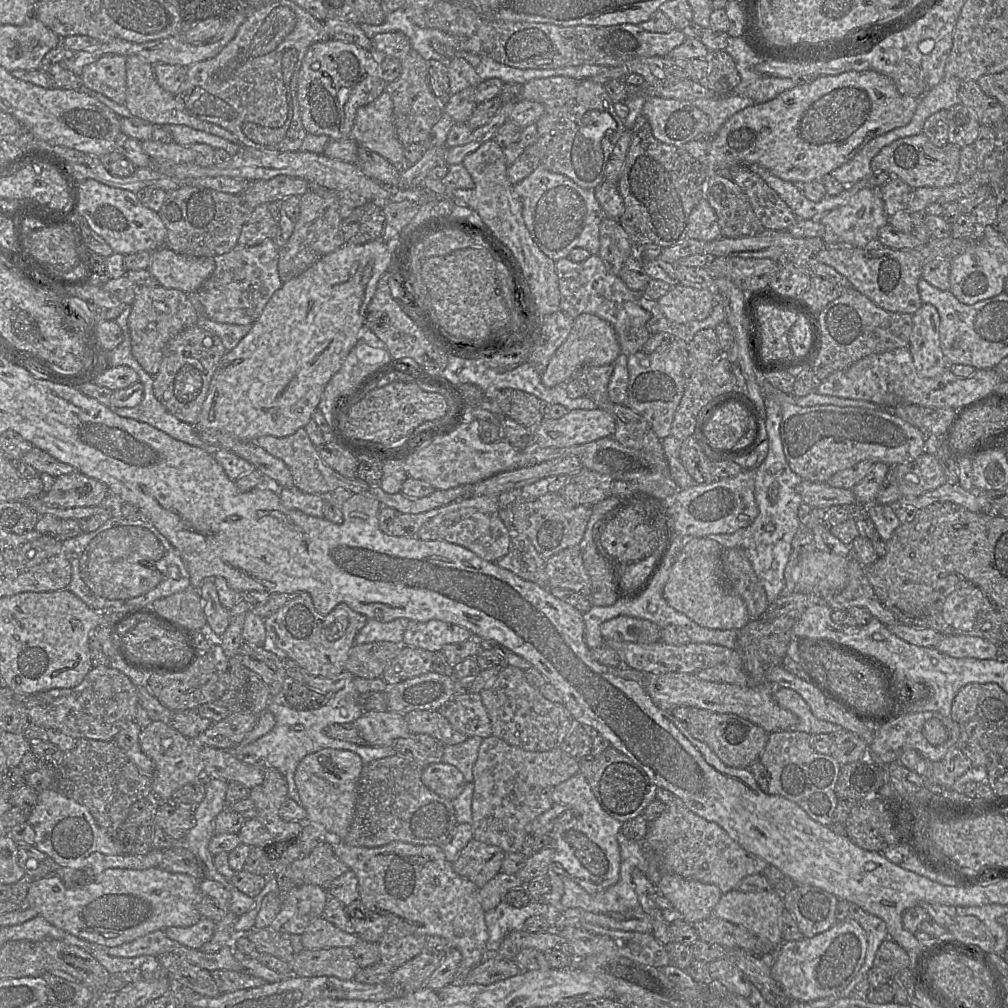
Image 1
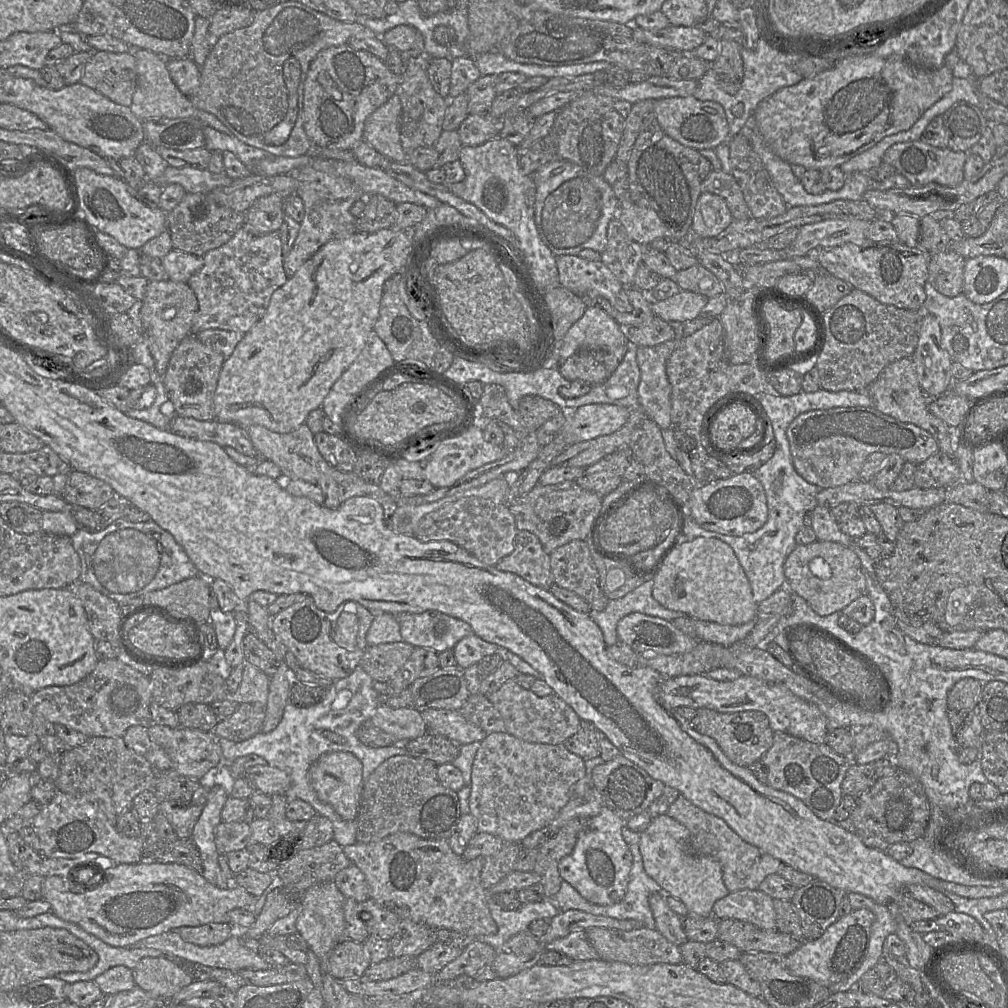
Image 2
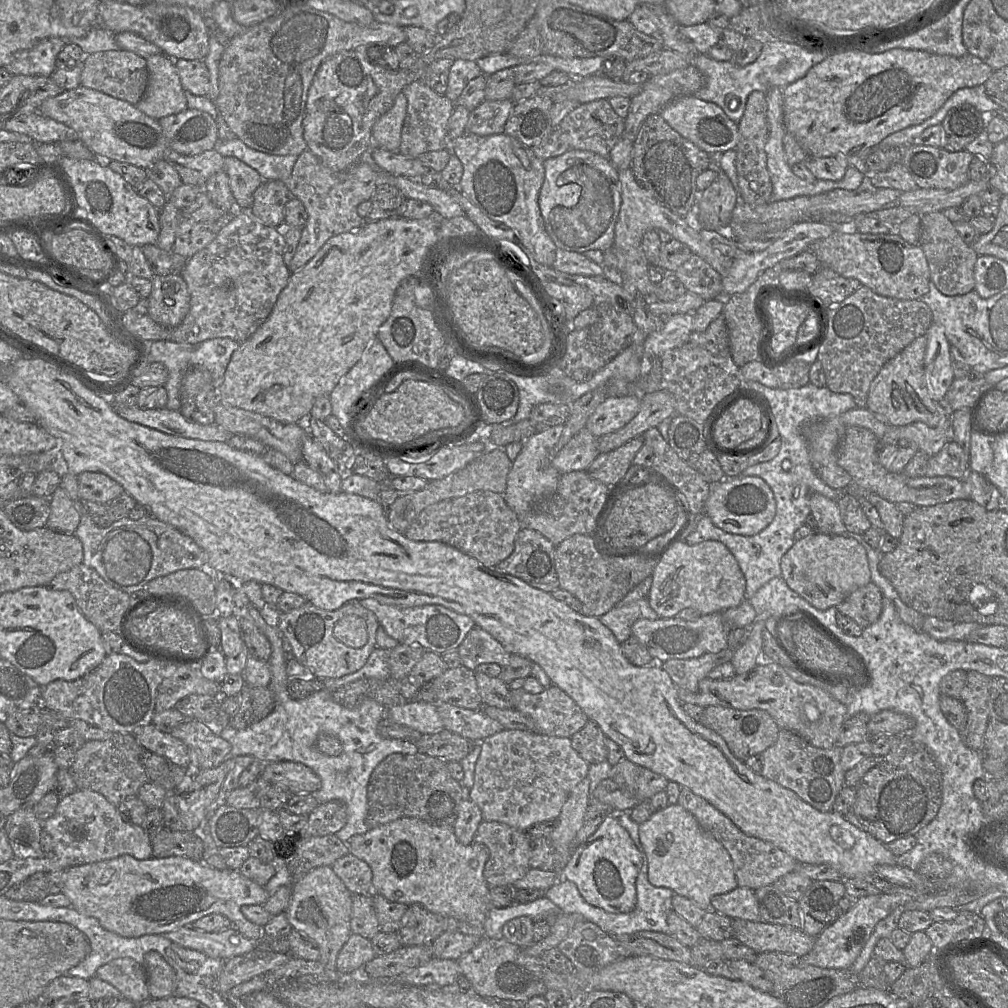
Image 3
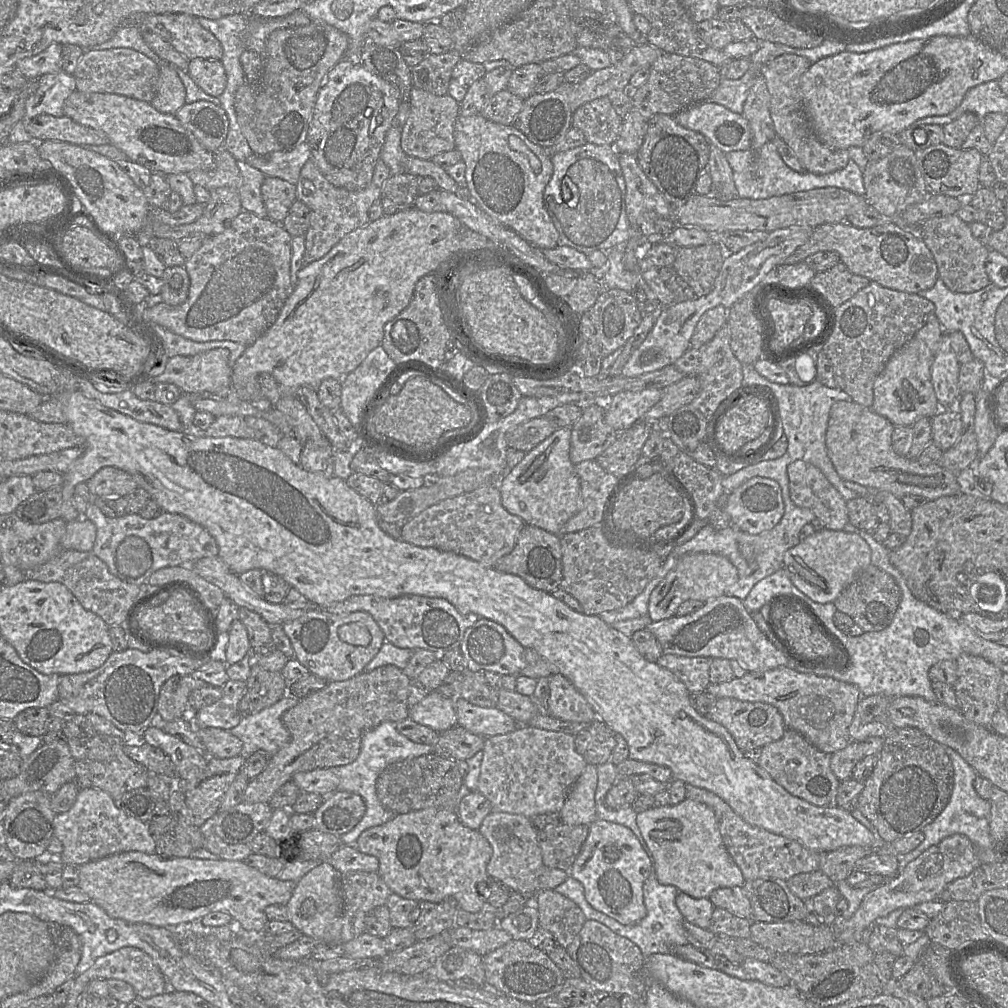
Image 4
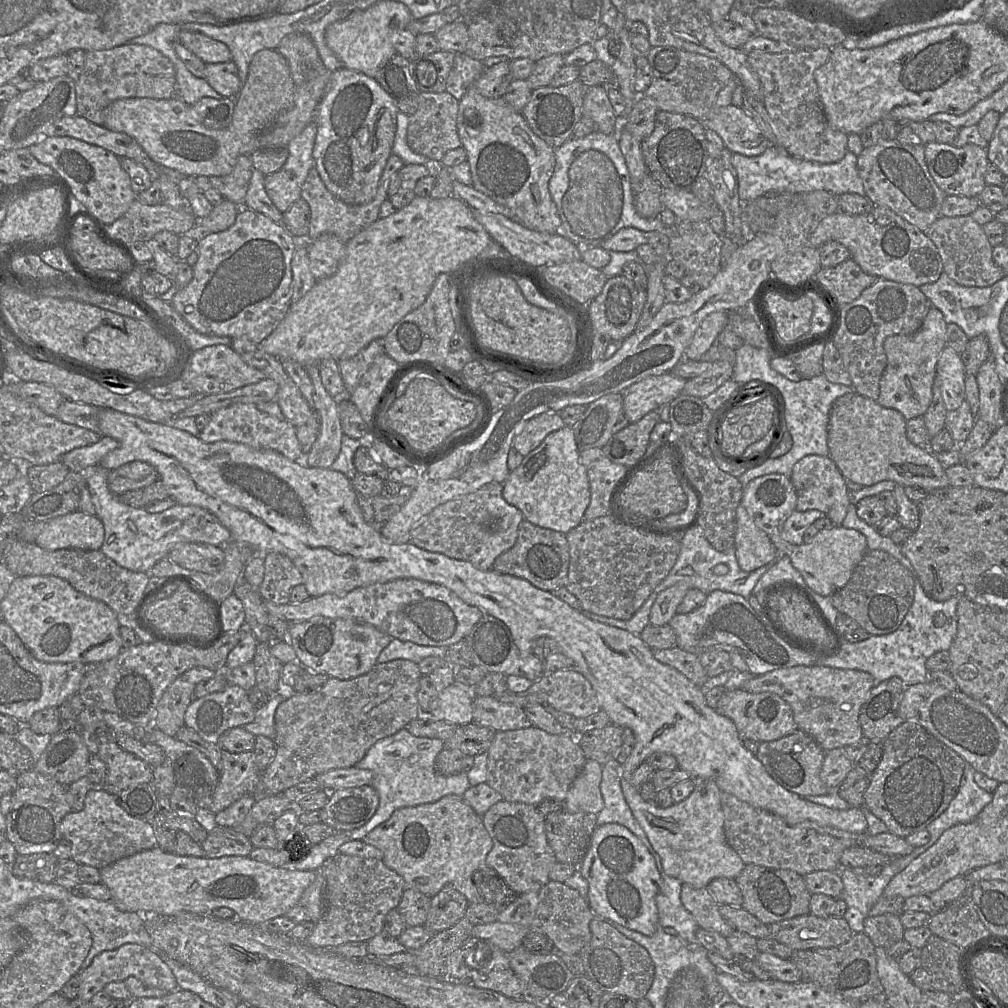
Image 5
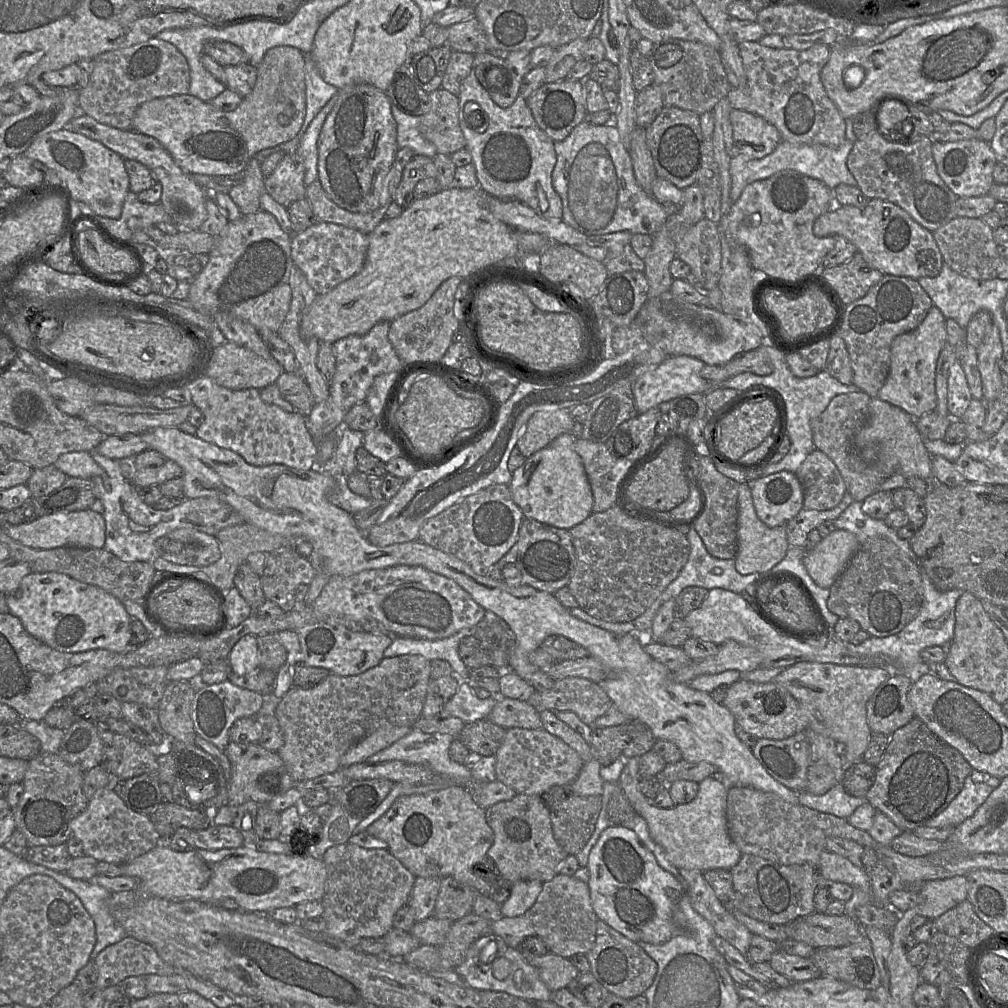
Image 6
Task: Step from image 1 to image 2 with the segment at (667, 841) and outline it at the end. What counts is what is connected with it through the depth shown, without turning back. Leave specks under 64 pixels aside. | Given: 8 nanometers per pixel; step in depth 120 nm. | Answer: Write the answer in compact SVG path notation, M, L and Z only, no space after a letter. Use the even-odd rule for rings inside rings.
M682 794L669 806L666 814L689 831L689 847L699 855L711 856L722 867L723 882L729 892L756 890L770 874L777 873L782 862L744 841L723 819L709 814L687 800Z

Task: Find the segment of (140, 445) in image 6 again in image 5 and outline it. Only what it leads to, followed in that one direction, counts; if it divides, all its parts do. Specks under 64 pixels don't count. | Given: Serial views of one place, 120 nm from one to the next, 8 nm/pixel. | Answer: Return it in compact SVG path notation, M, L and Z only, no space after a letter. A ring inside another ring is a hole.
M102 436L101 439L88 446L75 448L61 457L61 461L70 471L83 471L91 465L100 461L111 451L119 446L119 442L109 436Z

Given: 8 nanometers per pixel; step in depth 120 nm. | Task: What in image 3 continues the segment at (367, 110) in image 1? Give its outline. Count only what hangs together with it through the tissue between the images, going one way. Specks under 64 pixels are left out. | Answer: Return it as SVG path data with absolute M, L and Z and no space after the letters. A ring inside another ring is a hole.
M401 92L390 110L382 115L372 127L372 147L394 152L399 151L403 122L407 114L407 99Z

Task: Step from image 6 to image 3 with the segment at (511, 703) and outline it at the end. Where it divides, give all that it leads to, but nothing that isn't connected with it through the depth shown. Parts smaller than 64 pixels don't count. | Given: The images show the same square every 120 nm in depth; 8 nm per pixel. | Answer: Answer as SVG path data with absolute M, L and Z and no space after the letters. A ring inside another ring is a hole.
M437 703L437 709L444 729L471 742L481 742L505 729L481 709L470 710L447 703Z

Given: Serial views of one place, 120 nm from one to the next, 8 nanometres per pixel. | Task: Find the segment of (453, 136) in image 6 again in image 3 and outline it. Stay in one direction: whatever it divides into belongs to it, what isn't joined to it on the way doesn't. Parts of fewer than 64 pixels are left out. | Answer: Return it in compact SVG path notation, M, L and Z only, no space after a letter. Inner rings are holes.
M420 80L407 85L402 93L407 99L407 114L403 122L399 151L405 156L419 155L447 148L447 126L454 111L454 102L445 95L439 95Z

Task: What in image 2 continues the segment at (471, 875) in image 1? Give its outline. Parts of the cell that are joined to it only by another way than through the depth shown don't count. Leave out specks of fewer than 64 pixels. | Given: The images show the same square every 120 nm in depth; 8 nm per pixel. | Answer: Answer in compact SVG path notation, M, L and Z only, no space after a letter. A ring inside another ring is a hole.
M477 832L469 841L461 855L465 860L484 858L480 878L487 891L513 870L513 865L521 850L520 843L503 840L485 832Z

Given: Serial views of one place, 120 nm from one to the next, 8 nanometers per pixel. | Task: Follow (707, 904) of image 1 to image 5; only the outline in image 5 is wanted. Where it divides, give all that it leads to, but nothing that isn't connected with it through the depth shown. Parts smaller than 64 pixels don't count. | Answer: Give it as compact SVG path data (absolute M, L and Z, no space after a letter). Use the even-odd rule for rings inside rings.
M628 762L620 766L622 792L633 816L659 855L664 872L694 888L705 888L715 878L735 880L745 864L727 843L721 790L717 784L709 779L695 780L695 789L688 798L668 808L659 808L655 803L643 800L639 788L632 784L636 769L637 767L633 769Z

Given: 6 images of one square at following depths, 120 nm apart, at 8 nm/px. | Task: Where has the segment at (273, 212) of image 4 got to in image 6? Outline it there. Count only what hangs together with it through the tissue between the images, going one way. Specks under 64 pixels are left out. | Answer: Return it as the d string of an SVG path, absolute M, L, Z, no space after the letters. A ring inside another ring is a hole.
M299 153L285 154L272 174L265 178L265 189L273 199L288 208L293 202L306 198L305 167Z

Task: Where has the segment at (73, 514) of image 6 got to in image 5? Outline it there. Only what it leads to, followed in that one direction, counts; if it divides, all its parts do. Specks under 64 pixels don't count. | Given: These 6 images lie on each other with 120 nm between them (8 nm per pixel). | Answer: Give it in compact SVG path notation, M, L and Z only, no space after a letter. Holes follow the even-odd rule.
M80 510L45 521L35 544L45 550L99 550L104 541L104 526L96 515Z

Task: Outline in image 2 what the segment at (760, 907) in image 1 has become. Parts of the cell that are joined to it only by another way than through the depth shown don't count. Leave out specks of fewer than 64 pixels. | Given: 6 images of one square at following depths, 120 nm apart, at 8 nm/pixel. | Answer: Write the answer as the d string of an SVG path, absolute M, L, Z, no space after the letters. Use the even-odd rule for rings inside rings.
M758 889L730 892L714 903L712 916L748 922L766 931L777 930L773 898Z

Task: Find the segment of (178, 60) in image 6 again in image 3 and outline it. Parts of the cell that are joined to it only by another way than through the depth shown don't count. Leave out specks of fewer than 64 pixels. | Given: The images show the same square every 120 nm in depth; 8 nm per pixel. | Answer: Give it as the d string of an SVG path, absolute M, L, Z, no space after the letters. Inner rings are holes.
M107 50L84 55L80 85L136 105L148 84L146 59L128 50Z

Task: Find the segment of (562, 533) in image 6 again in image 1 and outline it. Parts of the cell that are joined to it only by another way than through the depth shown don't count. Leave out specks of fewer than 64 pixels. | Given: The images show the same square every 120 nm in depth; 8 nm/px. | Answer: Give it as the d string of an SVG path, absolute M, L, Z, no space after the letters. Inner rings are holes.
M513 534L508 554L495 561L500 568L507 569L541 588L549 589L545 562L546 560L536 551L531 541L522 534Z

